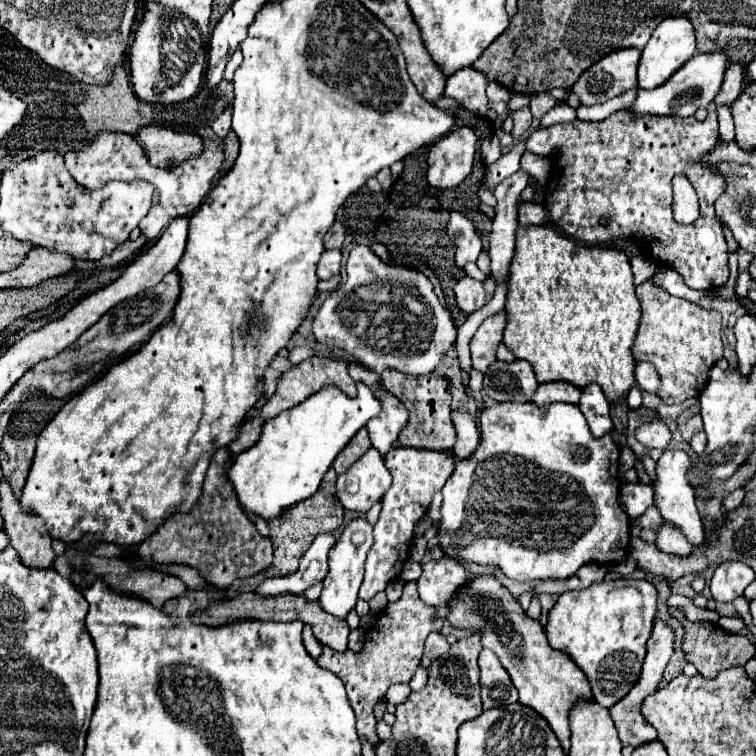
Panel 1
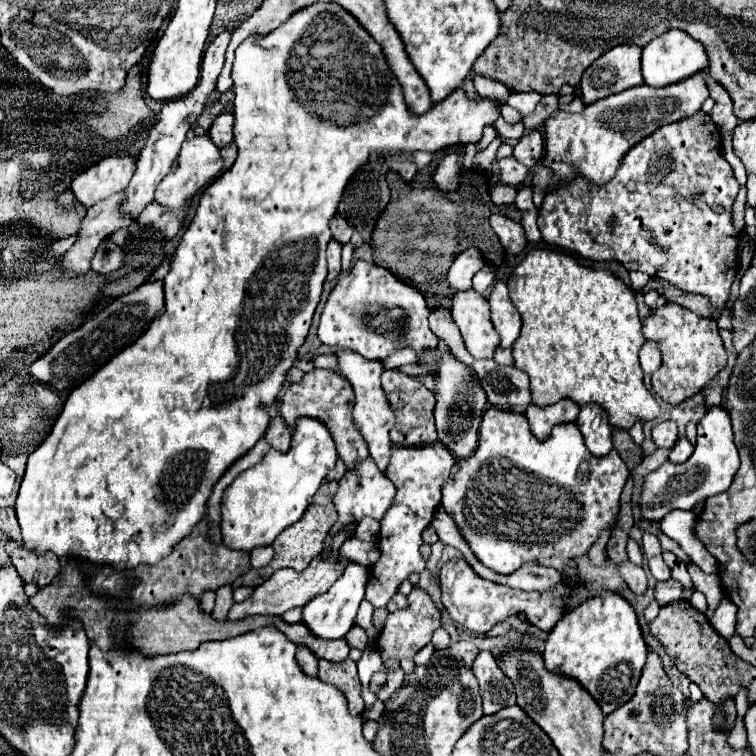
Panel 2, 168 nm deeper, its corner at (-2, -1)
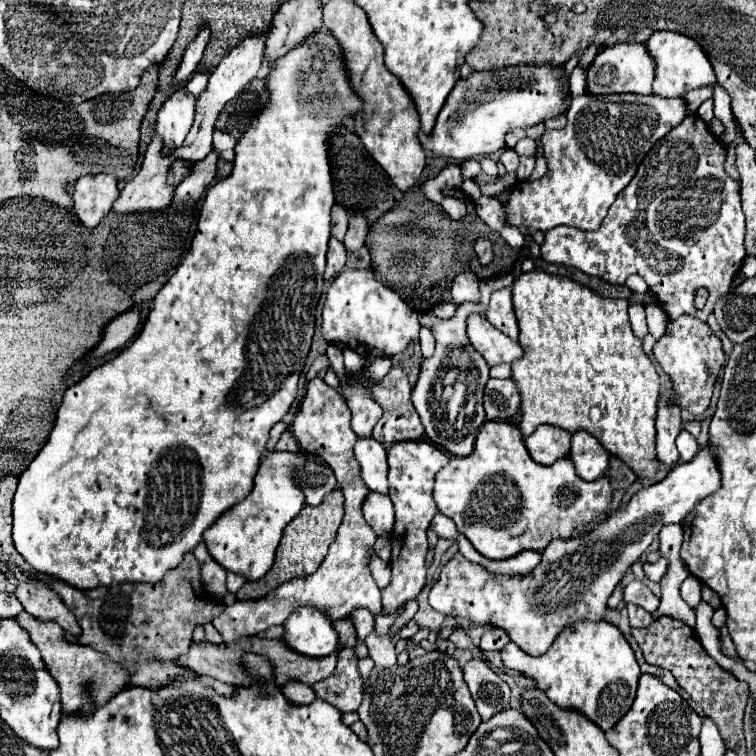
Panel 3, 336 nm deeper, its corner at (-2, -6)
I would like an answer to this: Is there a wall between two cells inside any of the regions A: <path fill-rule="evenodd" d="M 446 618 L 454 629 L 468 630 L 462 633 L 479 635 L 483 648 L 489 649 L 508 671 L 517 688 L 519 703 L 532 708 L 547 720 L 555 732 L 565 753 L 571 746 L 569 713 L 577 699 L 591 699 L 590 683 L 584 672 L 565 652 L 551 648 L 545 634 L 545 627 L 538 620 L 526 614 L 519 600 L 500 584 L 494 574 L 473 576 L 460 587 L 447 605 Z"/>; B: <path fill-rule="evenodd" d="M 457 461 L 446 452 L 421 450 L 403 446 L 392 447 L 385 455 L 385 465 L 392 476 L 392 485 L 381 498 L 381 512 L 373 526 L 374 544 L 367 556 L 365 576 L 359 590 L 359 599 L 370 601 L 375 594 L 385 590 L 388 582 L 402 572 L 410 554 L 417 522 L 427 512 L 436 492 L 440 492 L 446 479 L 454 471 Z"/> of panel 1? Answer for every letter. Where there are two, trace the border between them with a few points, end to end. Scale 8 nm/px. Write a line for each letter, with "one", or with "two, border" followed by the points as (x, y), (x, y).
A: one
B: one

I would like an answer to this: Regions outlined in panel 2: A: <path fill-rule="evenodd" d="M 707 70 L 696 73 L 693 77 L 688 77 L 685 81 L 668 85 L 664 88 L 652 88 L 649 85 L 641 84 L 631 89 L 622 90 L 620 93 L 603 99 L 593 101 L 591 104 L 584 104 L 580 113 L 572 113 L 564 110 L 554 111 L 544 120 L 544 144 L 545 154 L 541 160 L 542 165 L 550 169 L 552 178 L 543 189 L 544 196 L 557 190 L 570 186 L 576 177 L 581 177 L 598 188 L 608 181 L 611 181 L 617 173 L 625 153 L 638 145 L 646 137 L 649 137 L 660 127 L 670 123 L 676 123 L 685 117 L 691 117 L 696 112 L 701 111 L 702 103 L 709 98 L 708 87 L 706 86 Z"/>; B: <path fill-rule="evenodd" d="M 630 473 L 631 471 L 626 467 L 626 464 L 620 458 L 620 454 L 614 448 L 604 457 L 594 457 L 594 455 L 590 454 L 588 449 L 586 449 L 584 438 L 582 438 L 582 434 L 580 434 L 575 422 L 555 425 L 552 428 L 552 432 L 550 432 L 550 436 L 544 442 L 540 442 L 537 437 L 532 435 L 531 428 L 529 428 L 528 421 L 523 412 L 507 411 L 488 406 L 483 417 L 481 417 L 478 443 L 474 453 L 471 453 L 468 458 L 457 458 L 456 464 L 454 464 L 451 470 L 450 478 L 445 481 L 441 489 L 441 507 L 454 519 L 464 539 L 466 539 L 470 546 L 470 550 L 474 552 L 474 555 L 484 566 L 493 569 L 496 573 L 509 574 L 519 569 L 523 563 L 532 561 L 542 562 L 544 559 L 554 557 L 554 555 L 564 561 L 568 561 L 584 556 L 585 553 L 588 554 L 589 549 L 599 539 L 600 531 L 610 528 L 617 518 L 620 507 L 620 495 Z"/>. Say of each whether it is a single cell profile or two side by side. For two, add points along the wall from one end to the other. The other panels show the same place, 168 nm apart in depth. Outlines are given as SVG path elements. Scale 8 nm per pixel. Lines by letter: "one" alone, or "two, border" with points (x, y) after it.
A: one
B: one

